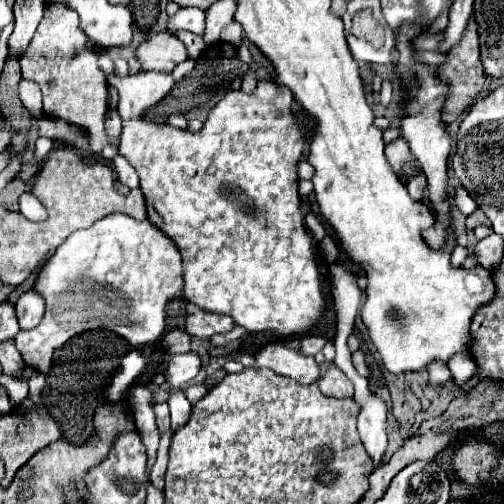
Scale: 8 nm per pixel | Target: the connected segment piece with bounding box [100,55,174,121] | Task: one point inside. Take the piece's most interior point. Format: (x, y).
(140, 92)

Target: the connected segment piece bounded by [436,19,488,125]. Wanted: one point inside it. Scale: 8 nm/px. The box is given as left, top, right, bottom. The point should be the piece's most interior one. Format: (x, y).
(463, 73)

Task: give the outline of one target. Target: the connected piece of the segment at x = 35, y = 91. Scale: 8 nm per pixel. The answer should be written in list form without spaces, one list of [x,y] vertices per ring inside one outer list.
[[[22,79],[18,87],[20,87],[18,91],[20,91],[20,99],[22,99],[24,107],[26,107],[34,117],[42,117],[42,115],[44,115],[44,111],[42,111],[42,93],[40,93],[38,83]]]

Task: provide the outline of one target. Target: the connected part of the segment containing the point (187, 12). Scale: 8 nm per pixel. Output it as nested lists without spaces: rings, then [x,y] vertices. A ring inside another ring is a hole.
[[[198,7],[180,9],[168,23],[170,33],[174,33],[178,29],[186,29],[186,31],[192,31],[192,33],[202,37],[204,29],[206,29],[206,11],[198,9]]]

